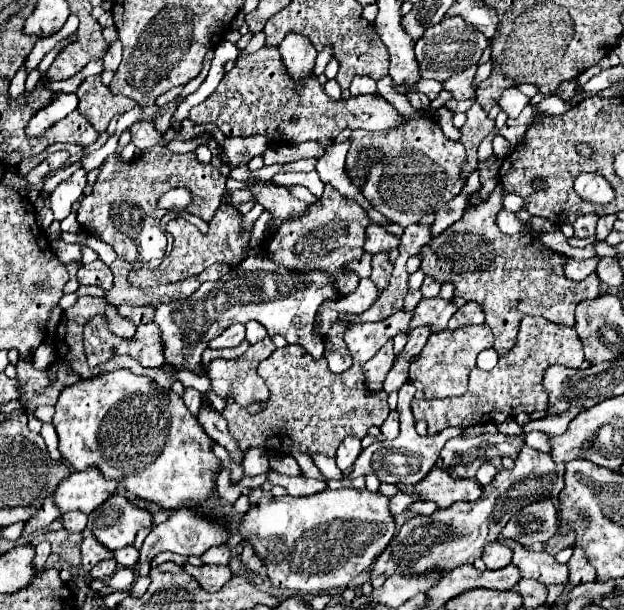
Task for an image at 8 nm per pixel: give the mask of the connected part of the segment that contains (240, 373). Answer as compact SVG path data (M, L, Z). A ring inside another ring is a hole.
M265 338L255 345L251 345L246 353L234 360L217 359L209 362L207 366L207 376L211 380L211 390L217 396L227 396L227 392L233 394L235 402L239 406L243 406L249 414L257 414L265 408L267 400L269 400L269 388L265 384L265 380L261 376L257 376L257 366L261 360L265 360L267 356L271 356L271 352L275 350L275 346L271 344L269 338Z

